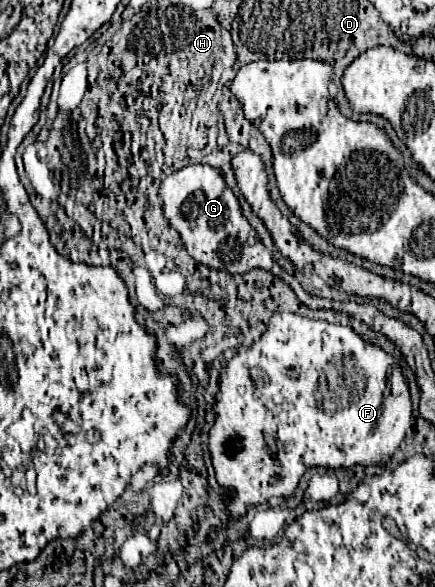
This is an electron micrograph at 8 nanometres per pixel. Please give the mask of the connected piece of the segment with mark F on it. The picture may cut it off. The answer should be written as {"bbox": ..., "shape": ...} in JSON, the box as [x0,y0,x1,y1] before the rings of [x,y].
{"bbox":[210,313,412,517],"shape":[[[274,313],[268,321],[266,333],[260,337],[258,343],[254,343],[250,349],[240,351],[222,371],[220,379],[220,393],[218,393],[218,403],[216,403],[216,421],[214,427],[210,429],[210,453],[212,453],[212,463],[216,469],[216,479],[224,487],[232,487],[232,501],[230,501],[230,513],[234,517],[244,515],[250,505],[266,503],[270,497],[288,497],[294,493],[300,477],[308,467],[350,467],[350,465],[372,465],[380,461],[388,461],[394,453],[394,449],[402,443],[406,437],[406,431],[412,423],[412,399],[408,391],[408,381],[402,373],[402,369],[396,365],[394,357],[386,353],[382,347],[374,345],[372,341],[360,337],[350,325],[334,325],[326,321],[314,321],[308,317],[300,317],[296,313]]]}

